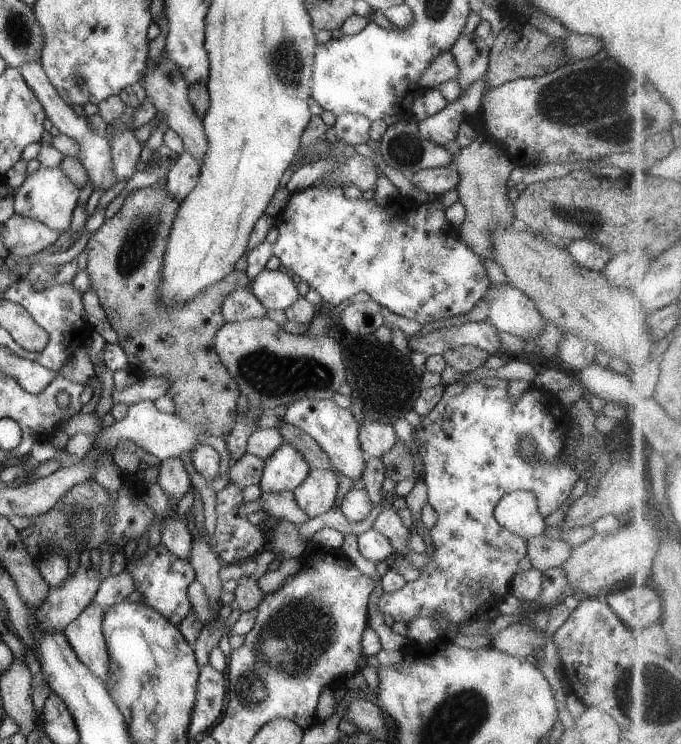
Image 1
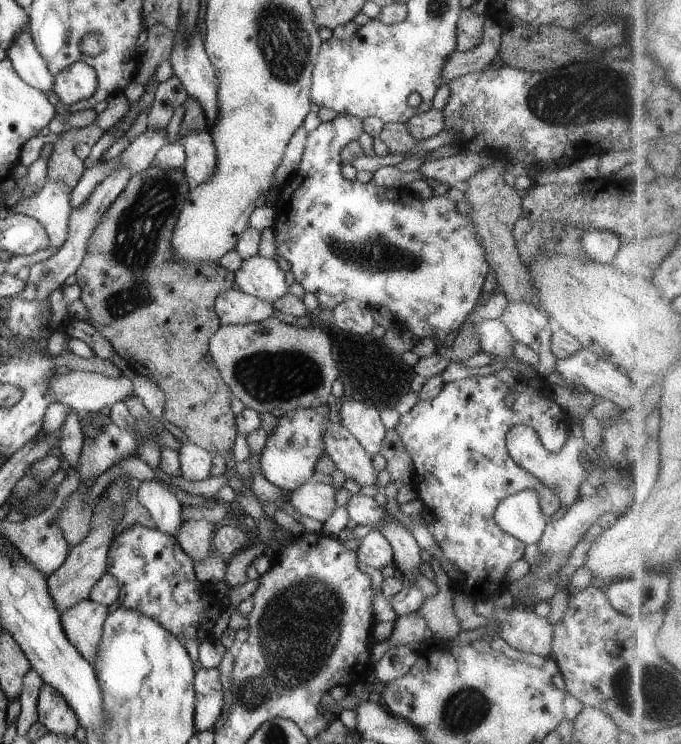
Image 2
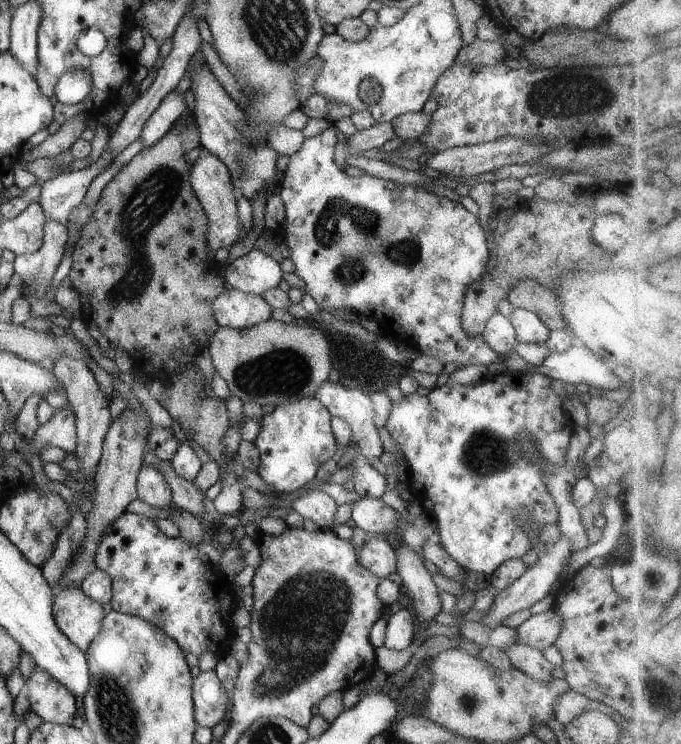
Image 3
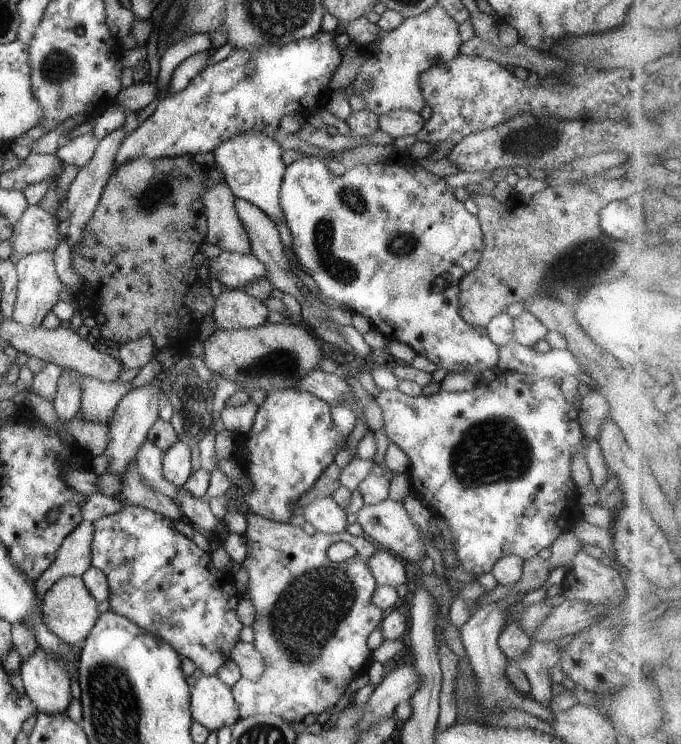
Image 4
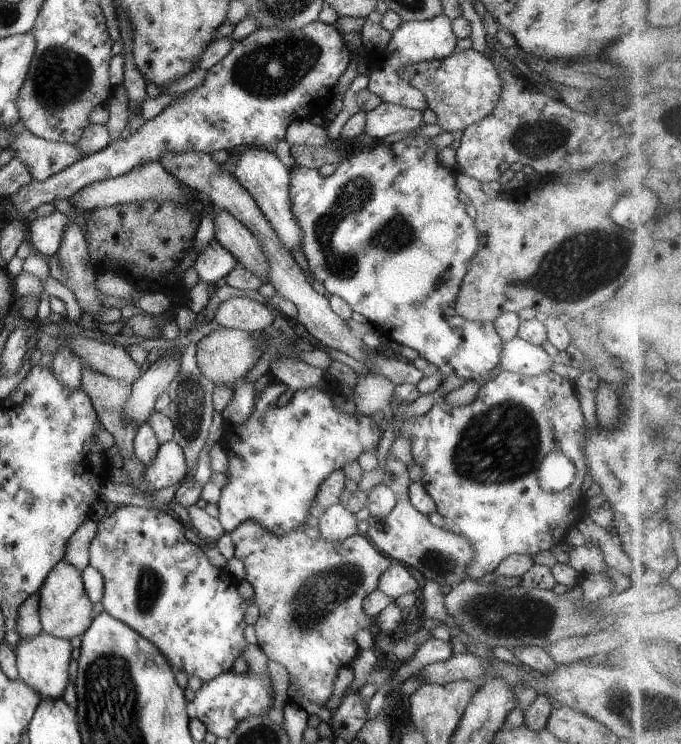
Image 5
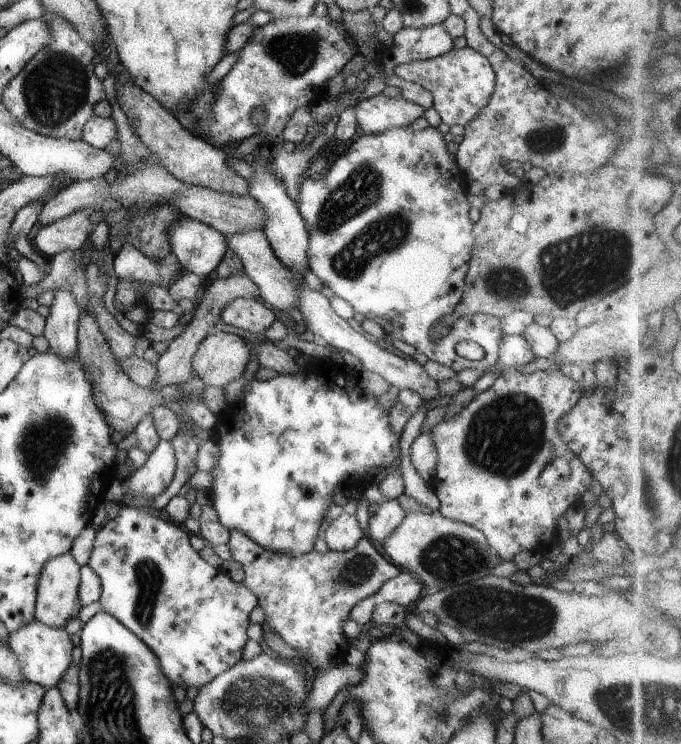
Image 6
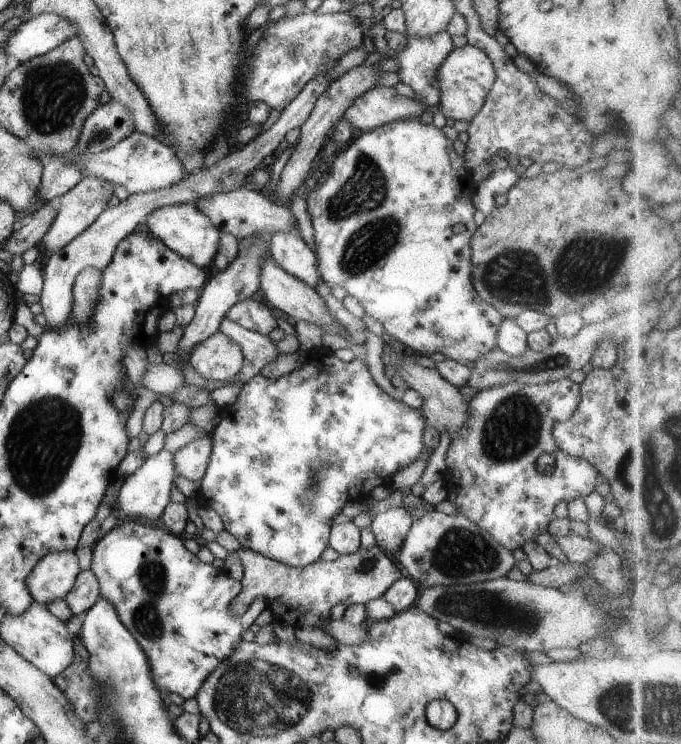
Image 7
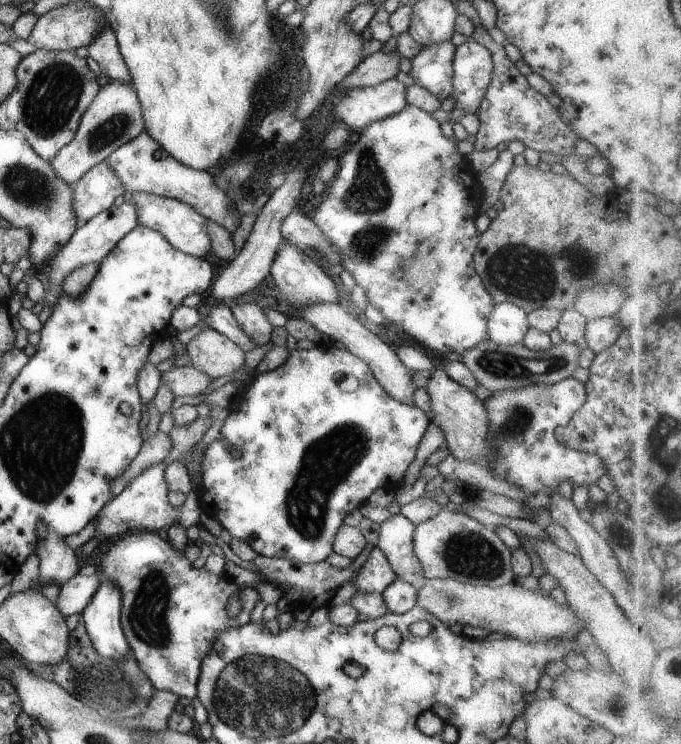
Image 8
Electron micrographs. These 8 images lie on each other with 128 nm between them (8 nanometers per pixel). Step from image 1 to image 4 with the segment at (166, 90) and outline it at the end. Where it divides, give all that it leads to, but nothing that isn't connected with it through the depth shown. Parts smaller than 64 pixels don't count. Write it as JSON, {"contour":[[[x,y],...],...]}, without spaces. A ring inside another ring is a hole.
{"contour":[[[206,172],[202,198],[207,218],[205,240],[218,245],[223,251],[250,255],[251,242],[236,212],[235,196],[230,187],[222,179],[210,186]]]}

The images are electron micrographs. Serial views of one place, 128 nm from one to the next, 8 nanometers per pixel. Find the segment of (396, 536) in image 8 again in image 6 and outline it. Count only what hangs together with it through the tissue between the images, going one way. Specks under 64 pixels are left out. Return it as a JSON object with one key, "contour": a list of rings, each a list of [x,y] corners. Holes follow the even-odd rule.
{"contour":[[[382,499],[382,505],[369,518],[369,529],[366,533],[378,547],[385,543],[385,540],[394,532],[394,529],[404,520],[407,515],[398,504],[396,499]]]}

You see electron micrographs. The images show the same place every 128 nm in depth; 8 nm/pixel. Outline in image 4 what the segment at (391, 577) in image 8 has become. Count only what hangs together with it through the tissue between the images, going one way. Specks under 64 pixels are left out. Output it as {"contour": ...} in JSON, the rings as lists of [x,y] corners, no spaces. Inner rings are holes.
{"contour":[[[246,513],[247,530],[243,534],[245,543],[247,544],[247,555],[245,560],[241,563],[244,570],[248,572],[248,590],[247,596],[252,600],[255,606],[255,619],[251,625],[255,632],[253,645],[260,651],[265,662],[265,671],[261,675],[260,680],[249,681],[244,677],[240,677],[238,682],[232,686],[232,692],[239,710],[239,718],[246,718],[250,715],[276,715],[282,717],[286,722],[305,722],[317,715],[321,715],[325,710],[332,709],[334,704],[338,702],[341,694],[344,692],[348,682],[354,676],[365,674],[368,671],[368,666],[372,661],[371,650],[366,644],[368,635],[376,628],[379,628],[380,623],[384,618],[384,611],[380,610],[371,601],[371,596],[376,590],[377,582],[374,578],[373,572],[369,567],[369,558],[377,552],[377,547],[370,540],[366,540],[363,536],[355,537],[350,533],[338,533],[329,535],[316,531],[314,534],[308,534],[303,530],[303,527],[292,525],[291,523],[275,523],[267,518],[261,517],[254,513]],[[338,541],[349,542],[357,550],[356,555],[343,562],[333,562],[328,559],[326,552],[332,544]]]}

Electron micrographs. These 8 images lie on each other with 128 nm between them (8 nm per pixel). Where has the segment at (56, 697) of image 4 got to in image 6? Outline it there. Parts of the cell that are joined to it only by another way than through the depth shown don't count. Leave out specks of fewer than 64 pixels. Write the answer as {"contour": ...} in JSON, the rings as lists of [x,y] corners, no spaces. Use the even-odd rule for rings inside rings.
{"contour":[[[34,619],[22,625],[17,631],[8,635],[7,644],[18,657],[24,680],[26,682],[46,686],[57,686],[66,669],[72,663],[72,649],[74,644],[64,627],[54,627]]]}

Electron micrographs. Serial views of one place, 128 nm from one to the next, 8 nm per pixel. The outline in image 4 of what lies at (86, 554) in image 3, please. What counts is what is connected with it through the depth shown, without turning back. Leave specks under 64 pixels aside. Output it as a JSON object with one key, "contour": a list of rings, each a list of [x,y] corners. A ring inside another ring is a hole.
{"contour":[[[150,383],[128,391],[117,404],[113,417],[109,424],[109,436],[111,438],[104,454],[110,460],[110,473],[116,473],[123,482],[123,476],[127,466],[135,461],[139,446],[147,439],[152,425],[158,420],[158,406],[160,402],[161,386]]]}

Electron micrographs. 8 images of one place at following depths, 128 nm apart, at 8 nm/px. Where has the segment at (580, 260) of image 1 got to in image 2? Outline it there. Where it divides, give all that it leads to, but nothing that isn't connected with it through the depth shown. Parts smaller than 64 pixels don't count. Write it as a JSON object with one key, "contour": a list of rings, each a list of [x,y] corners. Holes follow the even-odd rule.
{"contour":[[[602,229],[583,231],[582,244],[588,258],[602,264],[612,264],[612,260],[625,245],[623,238],[616,232]]]}

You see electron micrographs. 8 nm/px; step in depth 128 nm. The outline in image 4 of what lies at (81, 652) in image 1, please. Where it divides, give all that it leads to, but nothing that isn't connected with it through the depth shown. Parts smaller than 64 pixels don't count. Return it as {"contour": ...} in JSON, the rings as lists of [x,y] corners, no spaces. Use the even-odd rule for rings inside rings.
{"contour":[[[63,576],[59,578],[42,597],[41,611],[45,625],[70,646],[83,645],[83,640],[88,636],[91,628],[96,624],[100,614],[95,598],[88,592],[82,577]]]}

